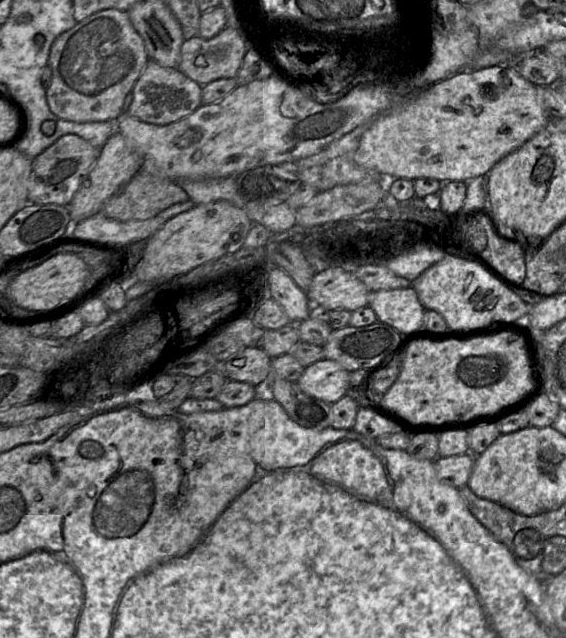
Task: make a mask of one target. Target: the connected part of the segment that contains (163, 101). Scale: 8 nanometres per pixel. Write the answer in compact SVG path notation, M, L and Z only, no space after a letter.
M148 59L131 92L133 99L127 113L133 118L151 124L166 125L175 122L191 114L202 104L200 84L177 68L162 67L151 59Z

